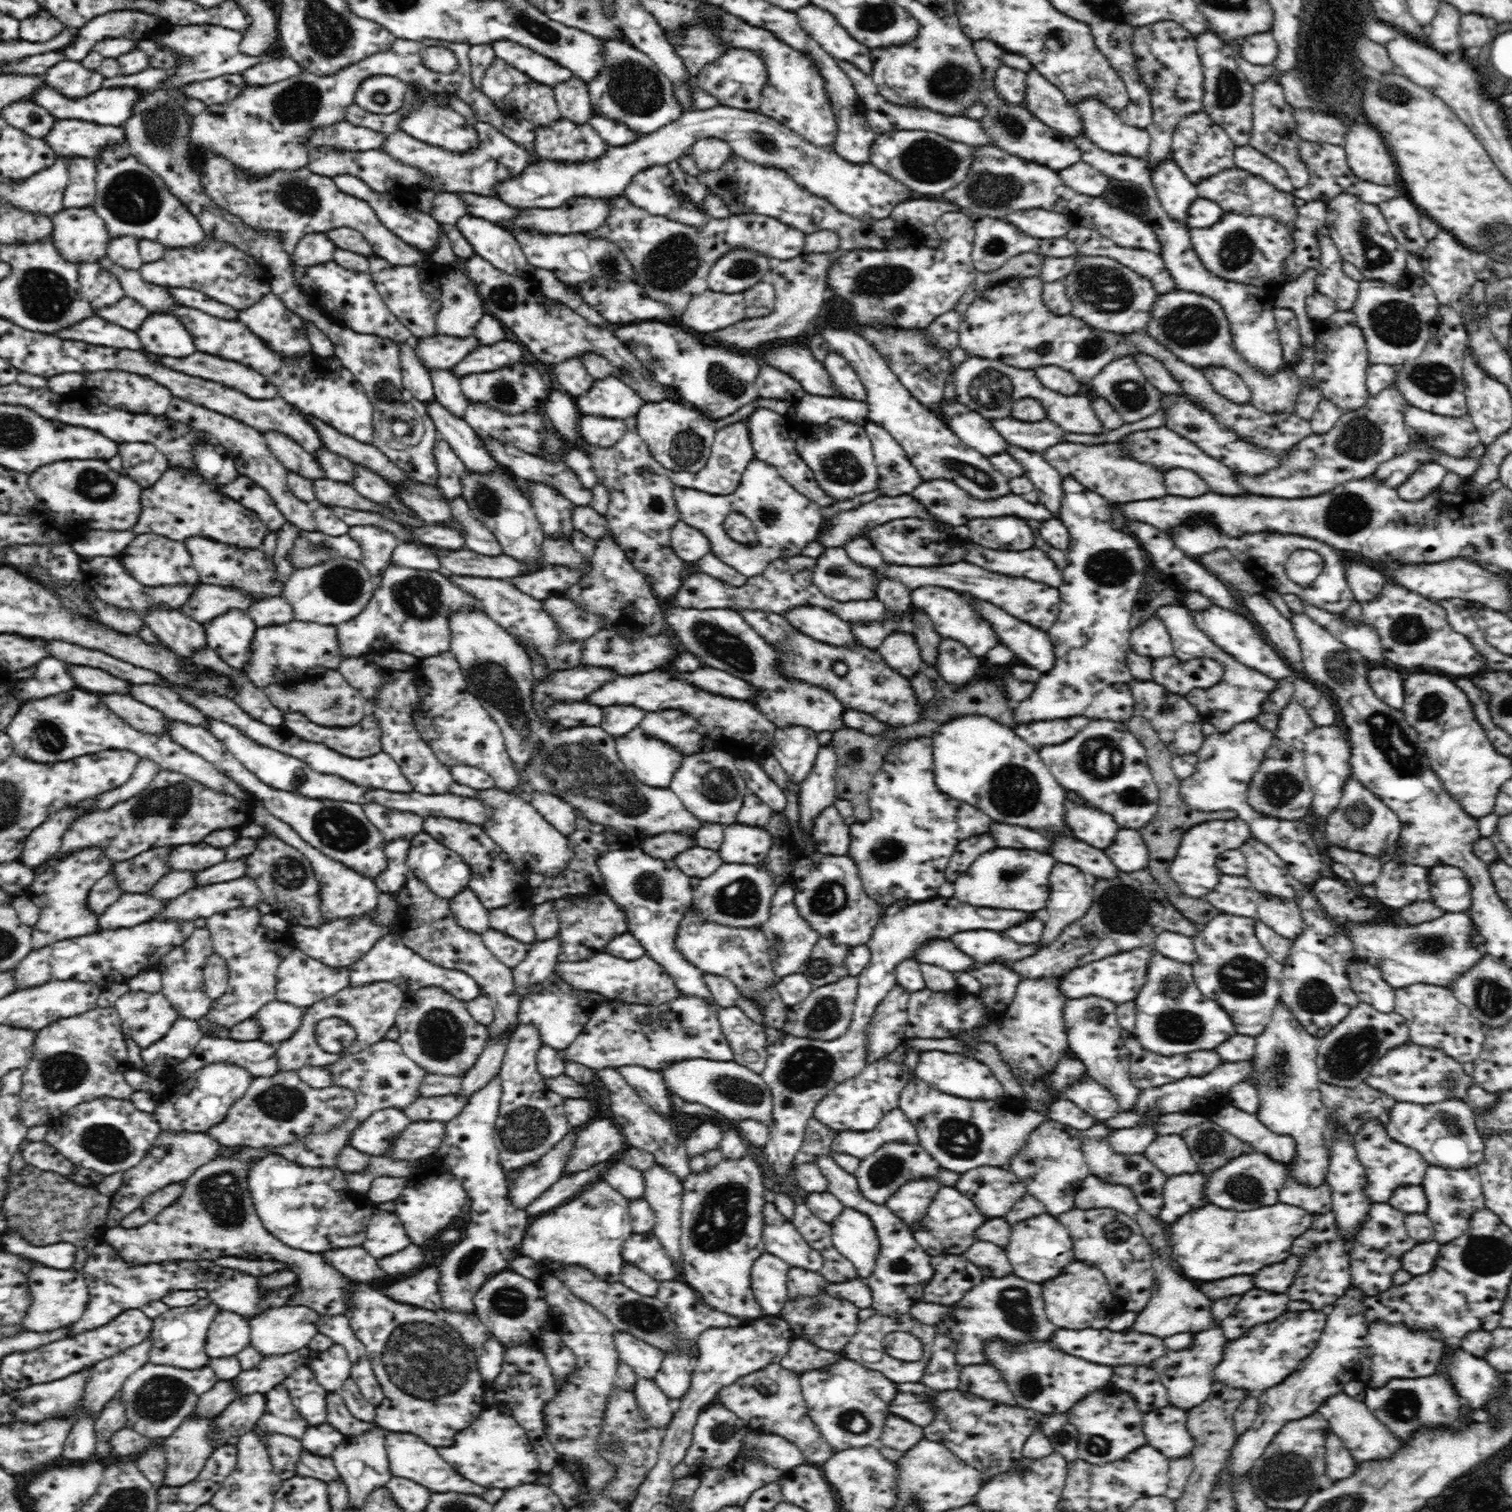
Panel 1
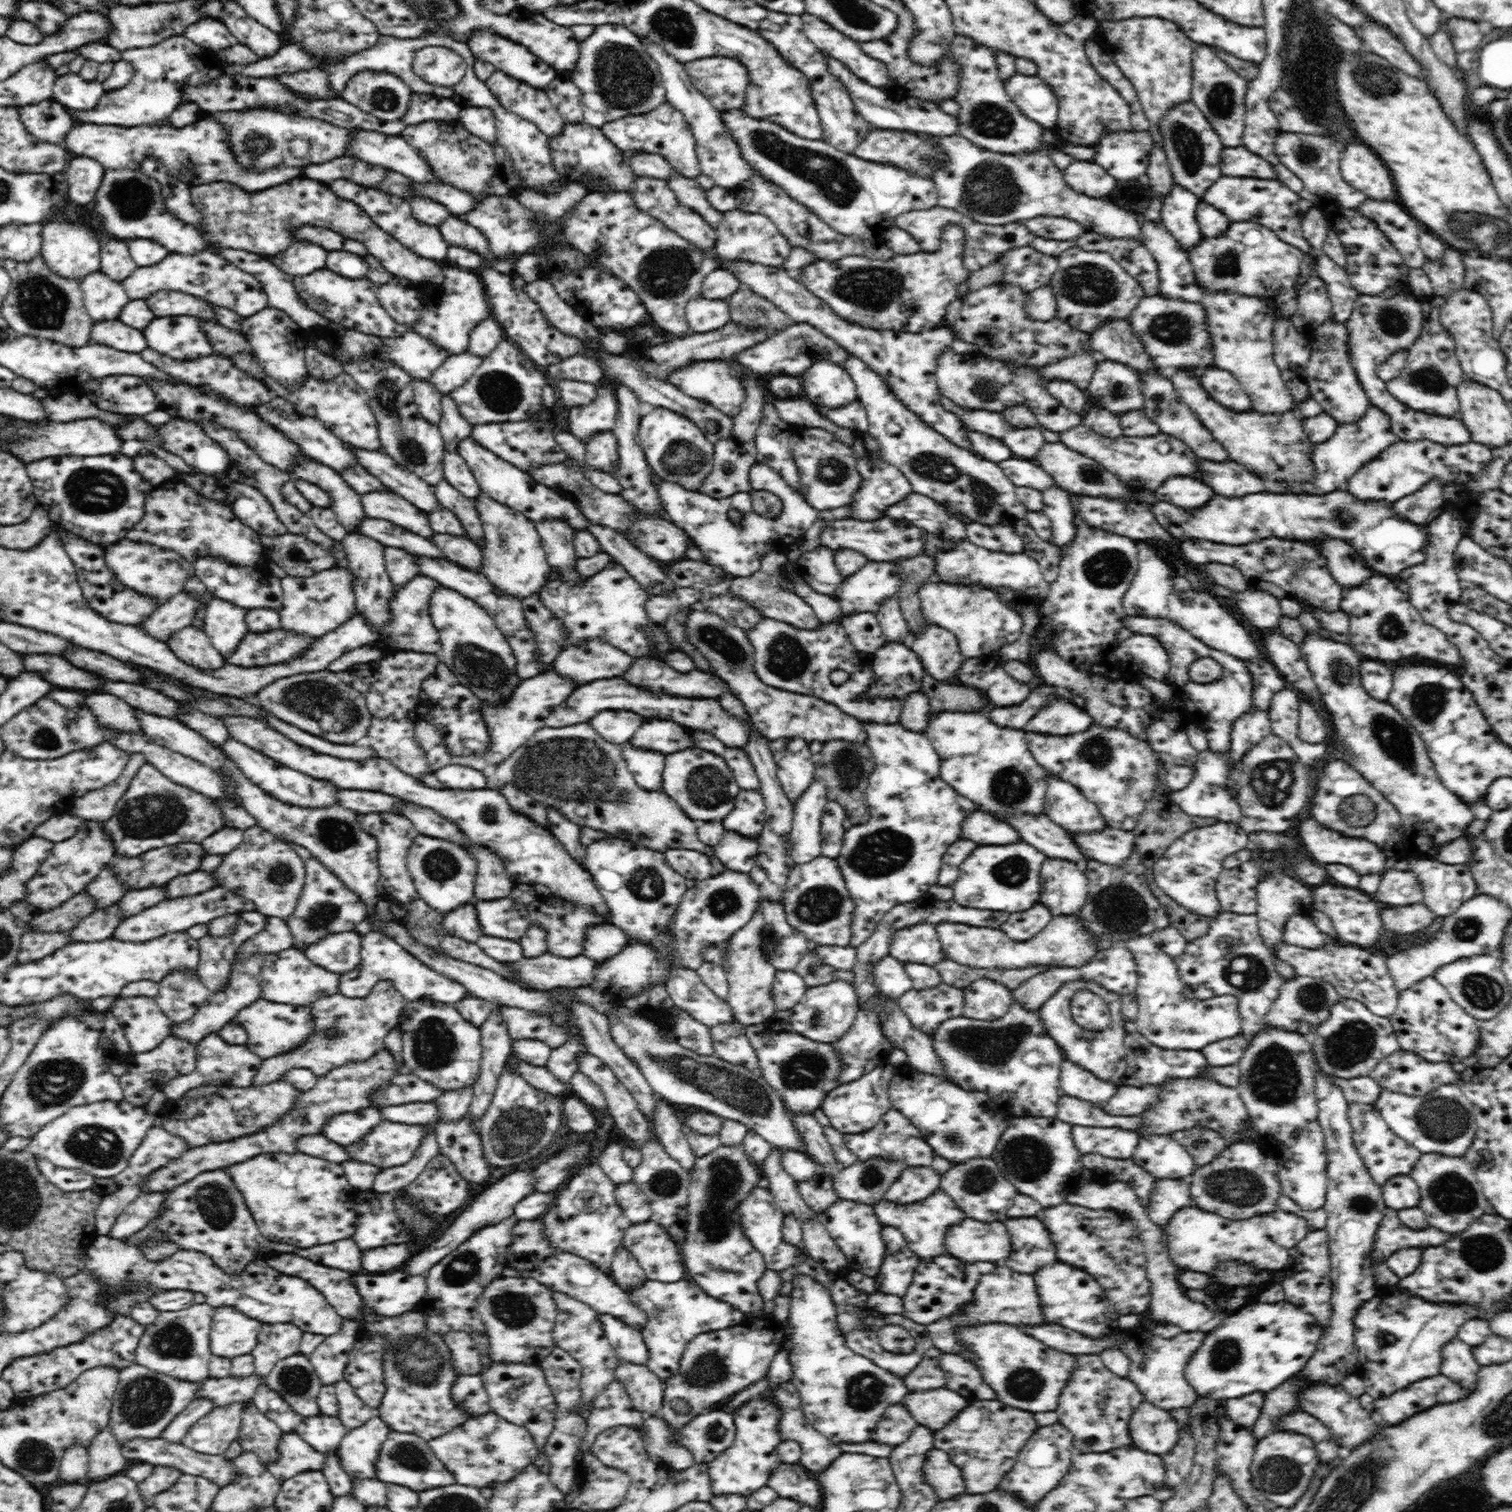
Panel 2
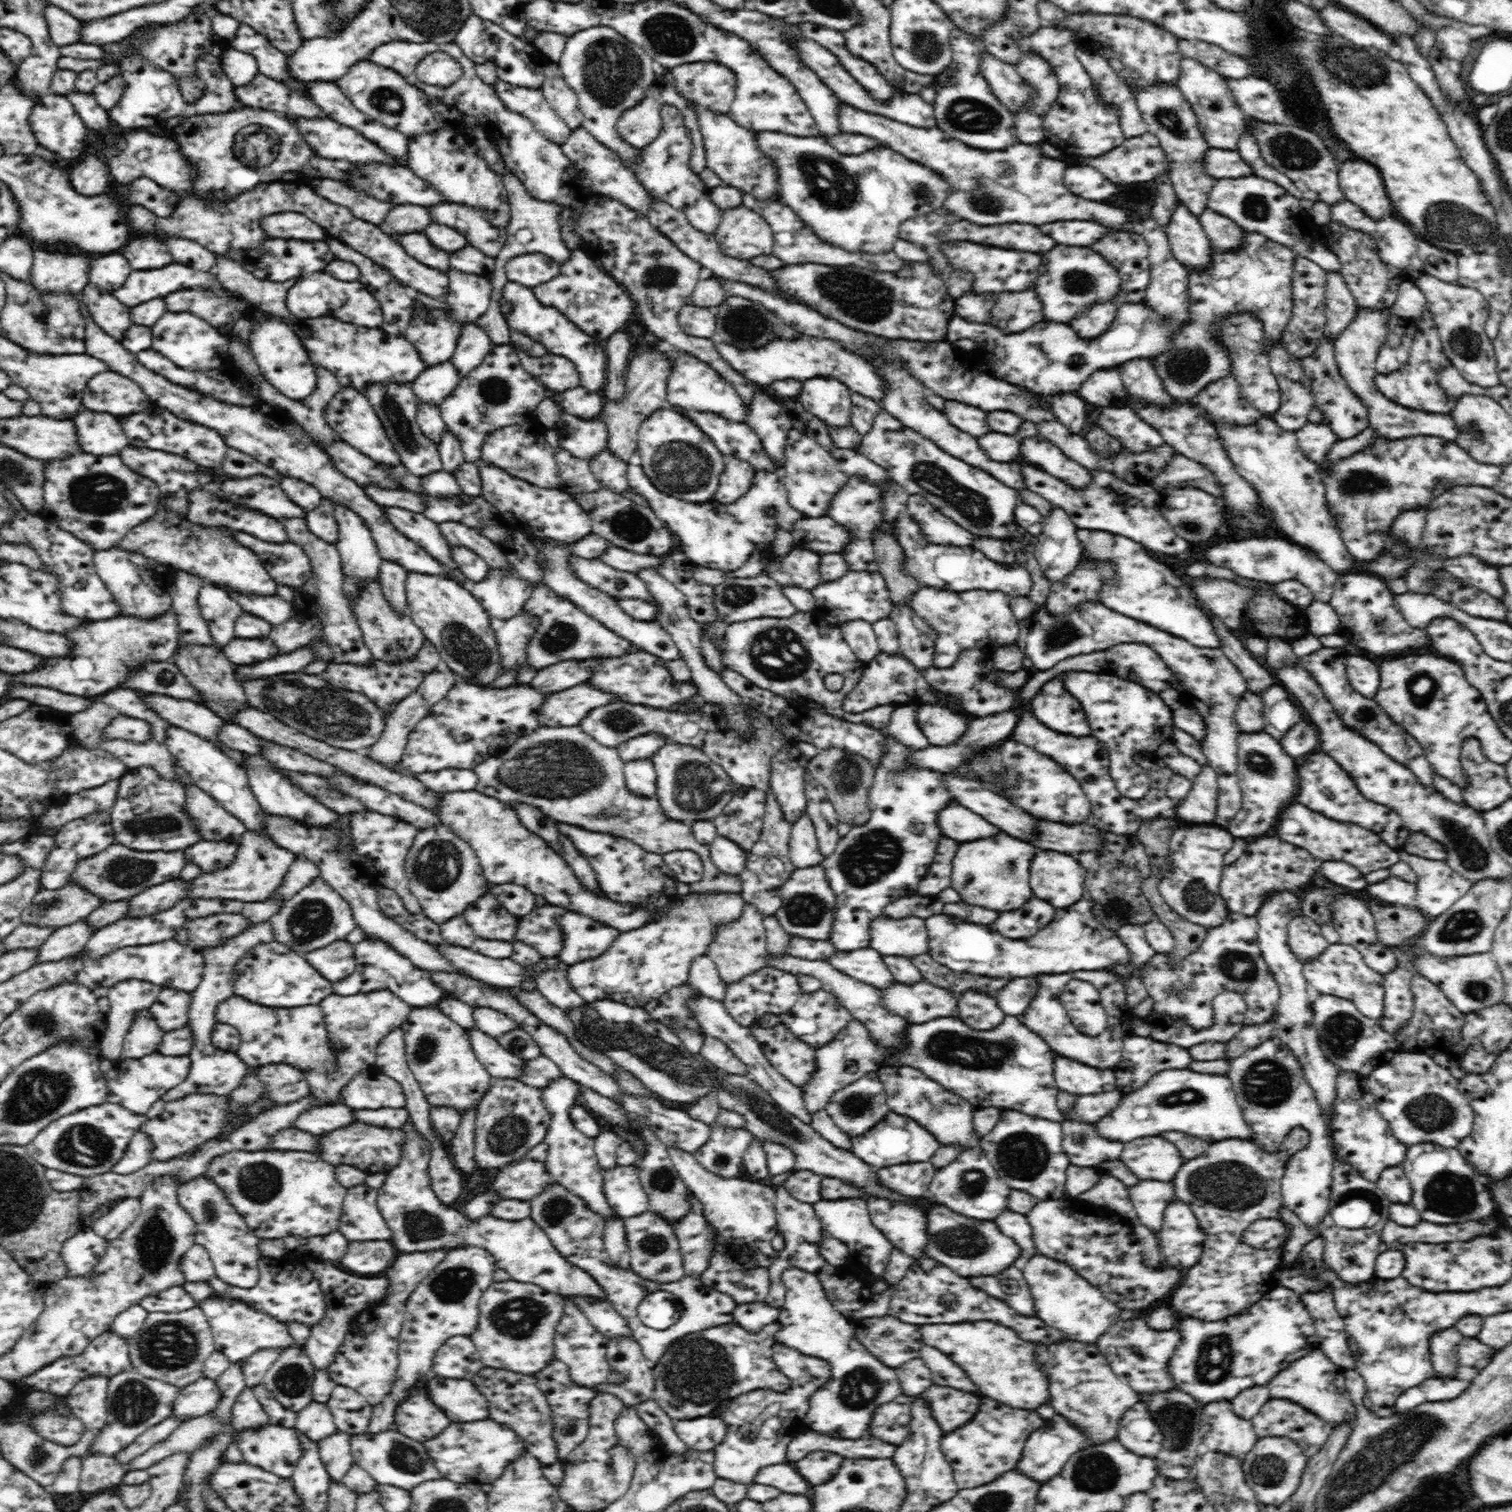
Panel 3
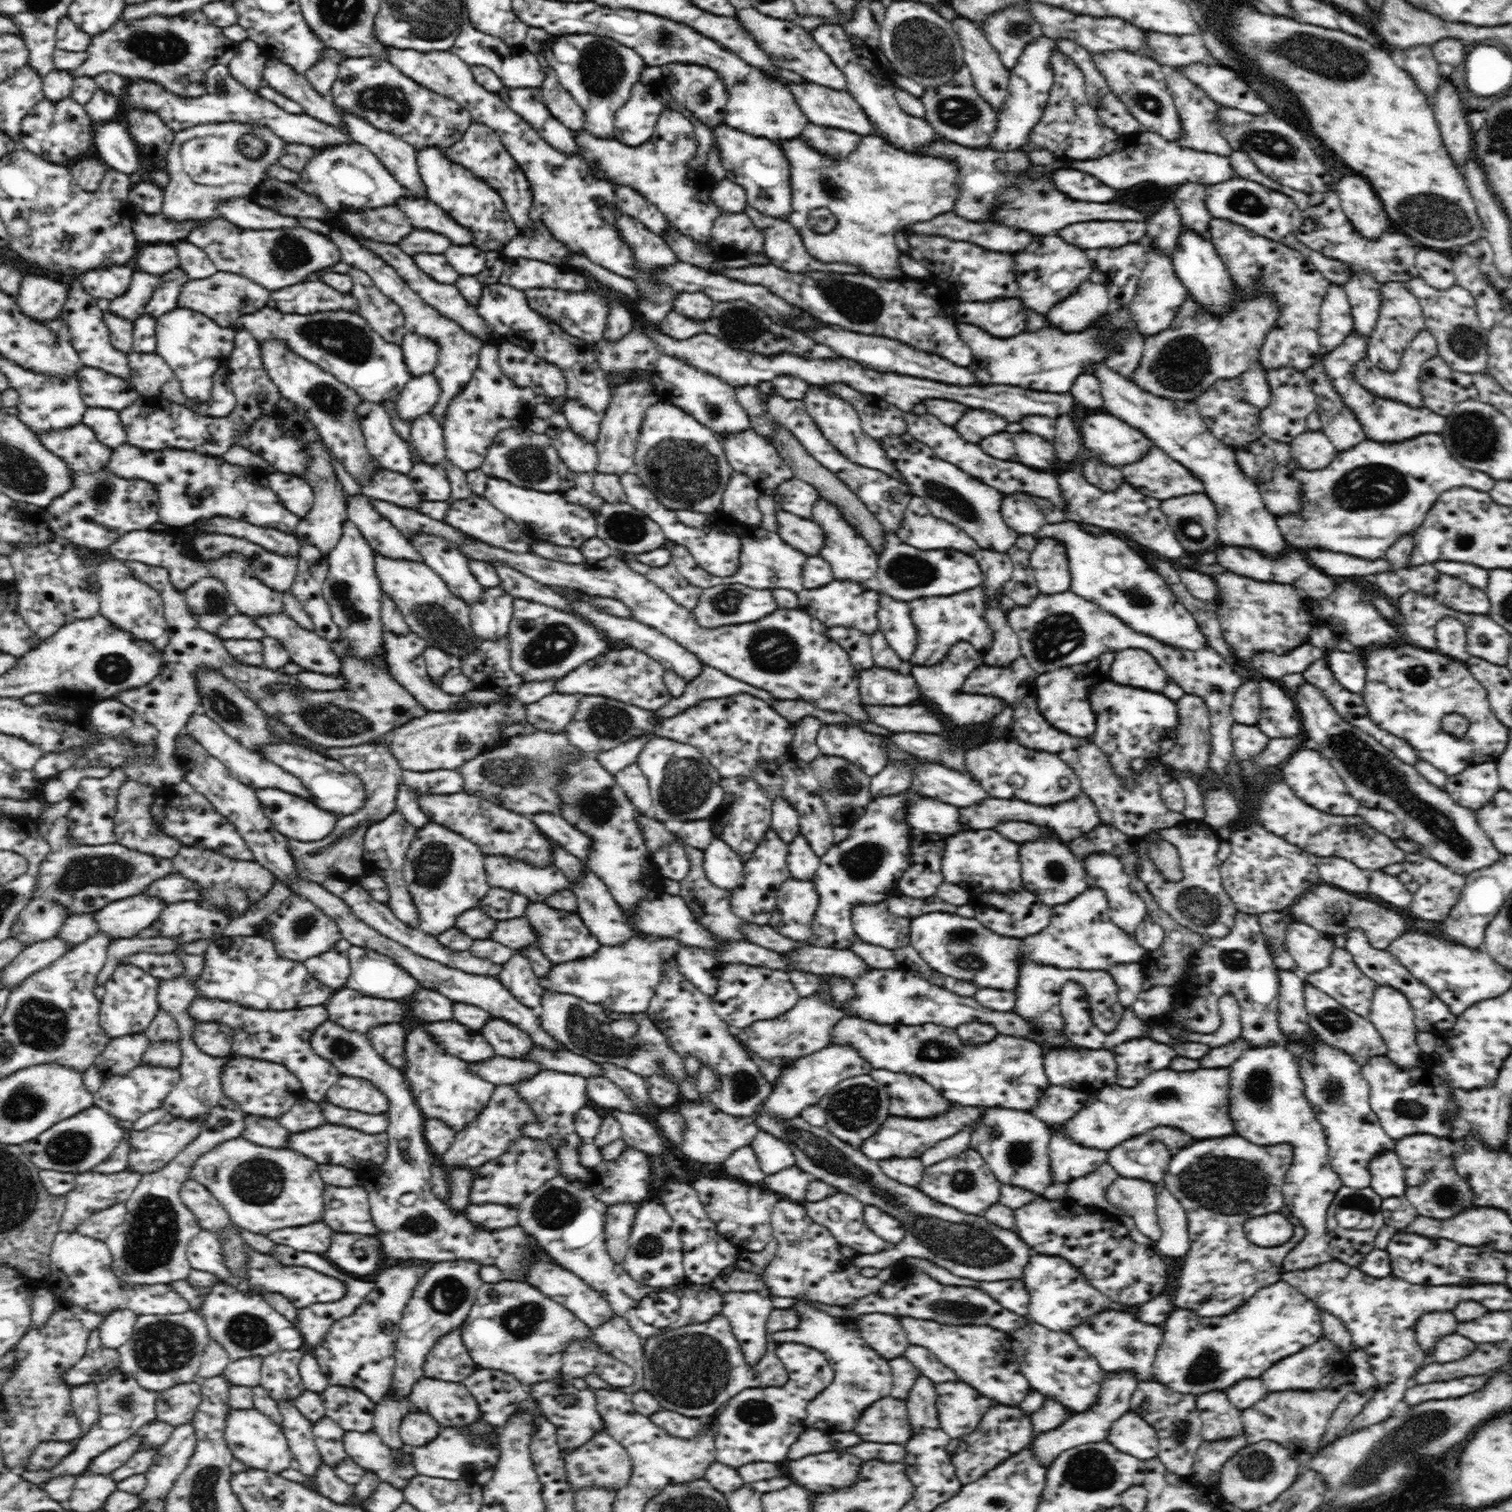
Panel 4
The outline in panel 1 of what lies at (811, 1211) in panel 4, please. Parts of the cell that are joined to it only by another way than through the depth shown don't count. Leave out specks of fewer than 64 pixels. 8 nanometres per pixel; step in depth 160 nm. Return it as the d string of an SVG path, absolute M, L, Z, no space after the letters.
M844 1207L829 1224L836 1250L850 1260L863 1279L874 1272L880 1252L880 1241L874 1223L866 1213Z

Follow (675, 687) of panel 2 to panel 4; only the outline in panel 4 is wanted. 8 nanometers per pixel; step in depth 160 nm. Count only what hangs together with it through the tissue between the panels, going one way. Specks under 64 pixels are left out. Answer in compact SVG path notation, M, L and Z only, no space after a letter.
M614 647L610 652L594 658L582 664L580 668L572 672L568 672L566 676L560 678L556 682L555 692L560 694L576 694L578 696L582 695L598 695L603 697L612 698L614 700L619 700L622 703L630 704L636 706L637 708L644 709L646 711L655 712L658 708L665 706L671 699L666 685L664 685L664 674L666 670L662 667L662 664L656 662L647 656L644 652L638 651L633 647L625 647L621 649L619 647Z

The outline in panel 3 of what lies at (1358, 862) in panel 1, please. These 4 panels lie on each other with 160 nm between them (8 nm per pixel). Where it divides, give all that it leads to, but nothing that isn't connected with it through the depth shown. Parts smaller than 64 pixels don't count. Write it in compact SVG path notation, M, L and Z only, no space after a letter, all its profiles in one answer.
M1298 802L1286 806L1286 810L1280 812L1278 824L1276 824L1276 834L1280 838L1284 838L1284 842L1296 844L1320 860L1344 860L1344 862L1356 866L1362 874L1368 874L1368 872L1374 872L1380 868L1390 868L1396 862L1400 862L1398 852L1394 848L1390 848L1378 834L1374 834L1358 824L1328 820L1322 814L1316 814Z

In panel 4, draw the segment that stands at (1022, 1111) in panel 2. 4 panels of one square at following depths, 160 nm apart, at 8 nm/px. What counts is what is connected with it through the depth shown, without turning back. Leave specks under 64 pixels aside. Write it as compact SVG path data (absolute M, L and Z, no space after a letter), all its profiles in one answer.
M845 1016L830 1031L829 1046L832 1044L849 1044L858 1054L871 1064L873 1069L884 1069L890 1072L914 1074L931 1084L938 1093L956 1106L967 1107L1004 1107L1017 1111L1028 1111L1037 1105L1041 1092L1049 1087L1044 1068L1044 1055L1049 1051L1043 1046L1027 1038L996 1035L992 1042L984 1044L967 1044L961 1042L957 1029L926 1023L916 1026L900 1024L876 1024L858 1017Z

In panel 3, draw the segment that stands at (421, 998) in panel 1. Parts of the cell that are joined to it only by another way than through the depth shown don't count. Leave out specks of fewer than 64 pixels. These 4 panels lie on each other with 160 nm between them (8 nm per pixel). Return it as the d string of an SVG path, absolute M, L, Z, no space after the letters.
M436 1006L412 1007L402 1022L405 1055L428 1104L449 1106L458 1110L477 1108L488 1092L493 1076L476 1058L466 1028L450 1020Z

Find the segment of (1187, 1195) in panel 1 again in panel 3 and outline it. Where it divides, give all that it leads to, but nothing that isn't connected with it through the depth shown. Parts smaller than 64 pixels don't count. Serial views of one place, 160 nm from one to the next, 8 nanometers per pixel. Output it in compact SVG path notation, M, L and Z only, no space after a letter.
M1141 1180L1140 1184L1128 1188L1128 1193L1140 1222L1157 1233L1163 1225L1165 1208L1176 1200L1173 1182Z

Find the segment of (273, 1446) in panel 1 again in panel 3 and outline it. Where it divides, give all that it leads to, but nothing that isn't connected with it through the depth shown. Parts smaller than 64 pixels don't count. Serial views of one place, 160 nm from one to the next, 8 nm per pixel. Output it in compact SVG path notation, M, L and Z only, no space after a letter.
M246 1387L237 1397L232 1408L233 1432L237 1433L244 1429L253 1429L270 1423L266 1411L258 1403L251 1387Z

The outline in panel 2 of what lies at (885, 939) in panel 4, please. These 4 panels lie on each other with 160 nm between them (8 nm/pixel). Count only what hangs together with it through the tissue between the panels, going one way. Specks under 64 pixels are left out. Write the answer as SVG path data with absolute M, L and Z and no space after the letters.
M914 924L896 931L891 936L889 955L902 963L934 966L946 958L935 926Z

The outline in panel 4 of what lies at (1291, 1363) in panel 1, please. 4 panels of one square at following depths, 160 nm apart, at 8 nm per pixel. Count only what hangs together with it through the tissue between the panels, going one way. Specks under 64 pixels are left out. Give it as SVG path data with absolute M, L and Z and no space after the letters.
M1275 1282L1258 1290L1244 1306L1228 1316L1200 1318L1178 1310L1164 1324L1164 1340L1153 1362L1153 1378L1182 1394L1201 1395L1226 1390L1238 1380L1258 1378L1278 1360L1322 1337L1322 1311L1298 1288Z

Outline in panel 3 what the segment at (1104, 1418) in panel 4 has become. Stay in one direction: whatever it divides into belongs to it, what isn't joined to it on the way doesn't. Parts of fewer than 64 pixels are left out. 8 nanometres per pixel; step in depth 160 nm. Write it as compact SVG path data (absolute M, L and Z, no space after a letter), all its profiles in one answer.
M1056 1413L1052 1418L1045 1419L1043 1425L1026 1439L1021 1459L1015 1468L1042 1484L1062 1470L1072 1453L1090 1445L1088 1437L1080 1427L1076 1427L1074 1423L1070 1423L1064 1416Z

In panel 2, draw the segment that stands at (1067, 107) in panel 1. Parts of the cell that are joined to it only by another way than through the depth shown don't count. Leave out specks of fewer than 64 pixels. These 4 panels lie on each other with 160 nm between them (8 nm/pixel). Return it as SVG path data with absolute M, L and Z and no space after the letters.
M1016 73L1007 78L1003 85L1024 116L1046 129L1054 128L1058 120L1058 99L1040 77Z

